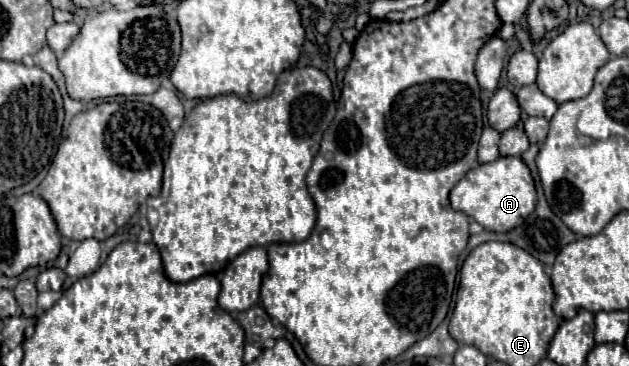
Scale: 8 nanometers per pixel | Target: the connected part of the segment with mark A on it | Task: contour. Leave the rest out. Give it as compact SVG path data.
M520 156L498 158L496 162L480 164L450 190L450 206L468 214L490 232L508 232L520 226L534 212L536 188L532 174Z

